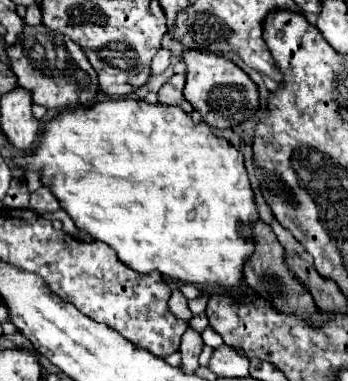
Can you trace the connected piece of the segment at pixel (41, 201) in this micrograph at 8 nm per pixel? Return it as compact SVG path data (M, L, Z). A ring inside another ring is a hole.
M41 186L39 190L35 190L31 194L31 204L29 204L31 210L35 212L57 212L61 210L61 204L59 200L53 196L51 188L49 186Z

